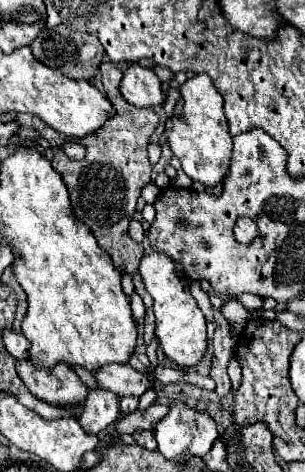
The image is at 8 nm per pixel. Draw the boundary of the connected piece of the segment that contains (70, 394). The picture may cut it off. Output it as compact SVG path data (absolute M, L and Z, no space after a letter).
M16 361L16 369L28 391L50 405L82 407L88 397L88 387L66 365L58 365L58 369L34 369L30 361Z

